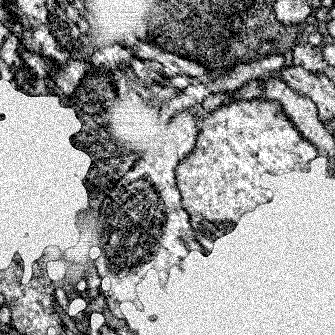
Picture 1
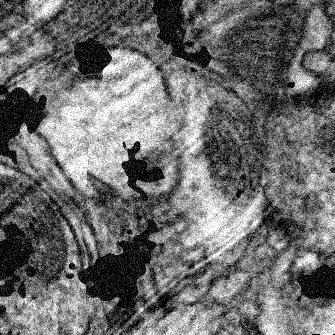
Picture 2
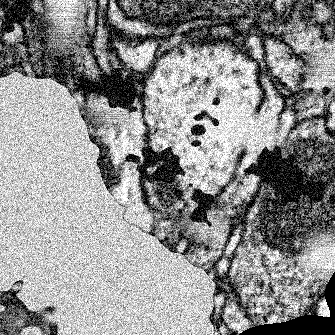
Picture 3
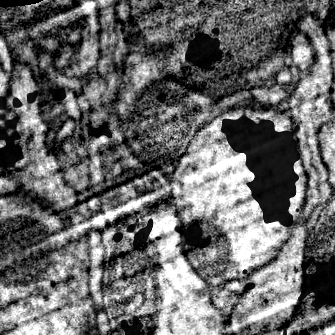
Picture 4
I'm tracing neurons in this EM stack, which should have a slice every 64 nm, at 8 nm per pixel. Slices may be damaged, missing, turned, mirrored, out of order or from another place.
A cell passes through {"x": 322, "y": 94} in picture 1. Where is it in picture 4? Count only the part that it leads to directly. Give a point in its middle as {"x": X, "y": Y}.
{"x": 333, "y": 139}

